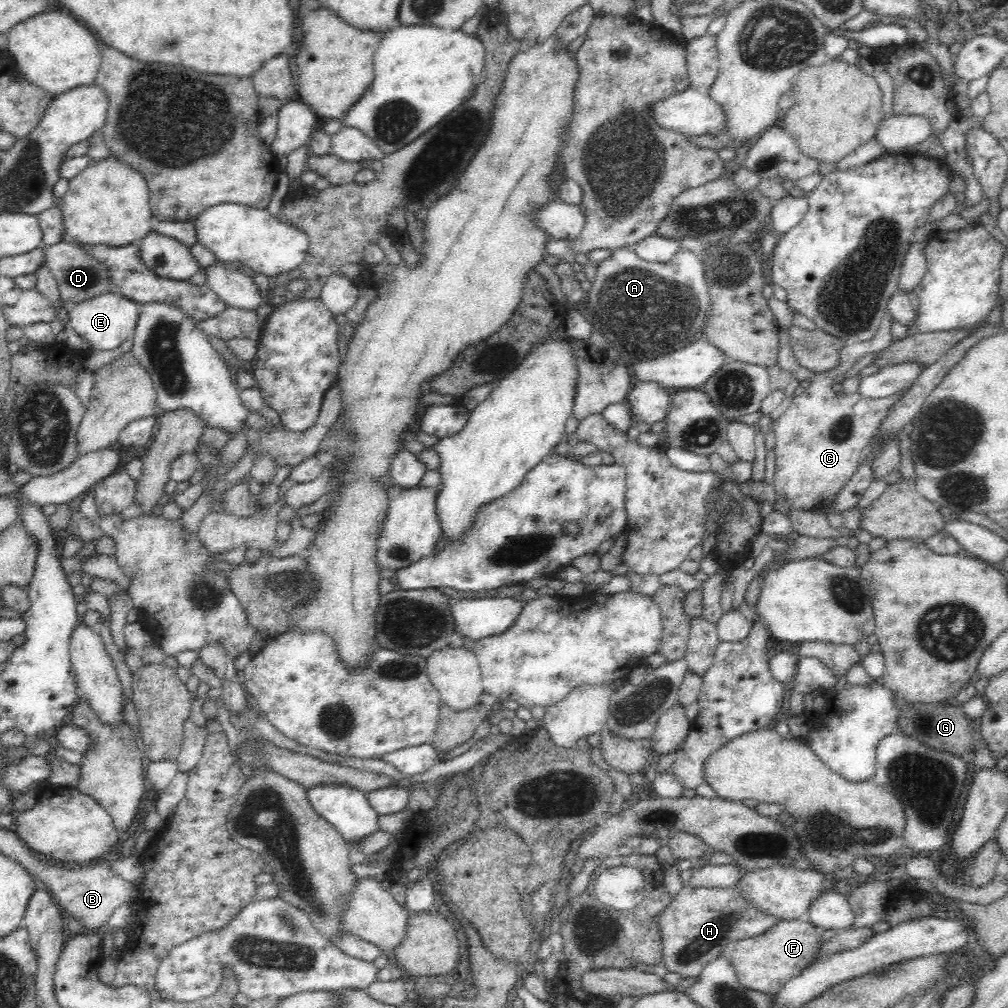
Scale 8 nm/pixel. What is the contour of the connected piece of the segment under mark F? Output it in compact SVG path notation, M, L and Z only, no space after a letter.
M779 920L776 924L772 924L766 932L758 936L728 943L728 946L725 946L721 952L721 955L730 961L734 970L736 970L737 979L742 986L753 991L774 996L782 990L784 984L802 974L810 966L810 962L814 961L814 956L816 956L816 952L822 941L822 931L808 920Z

